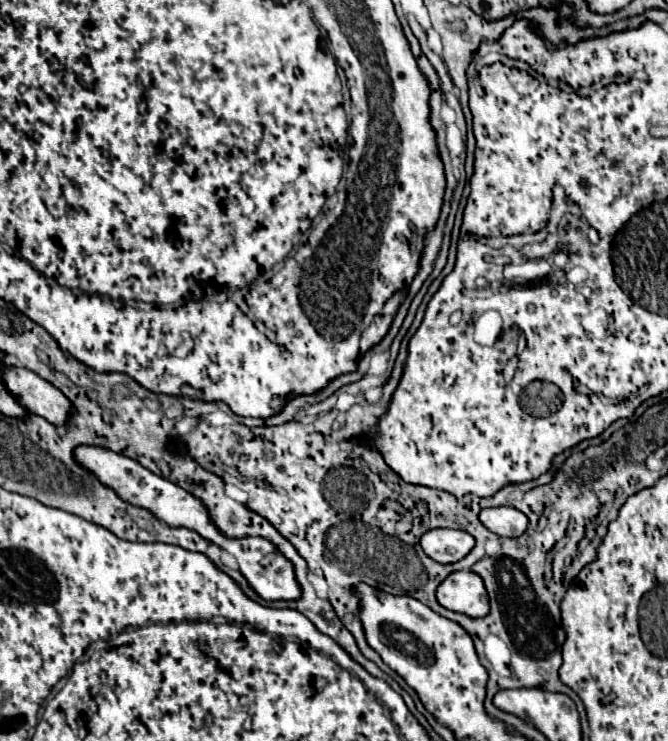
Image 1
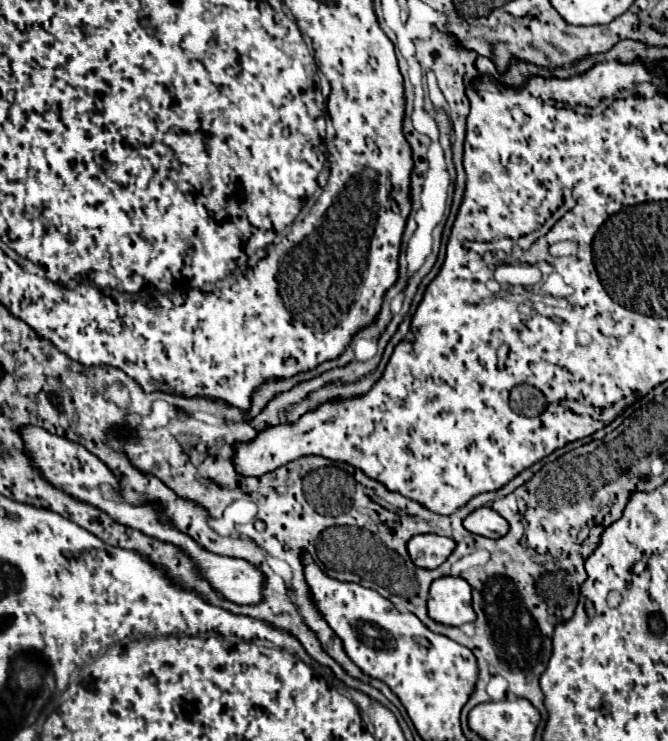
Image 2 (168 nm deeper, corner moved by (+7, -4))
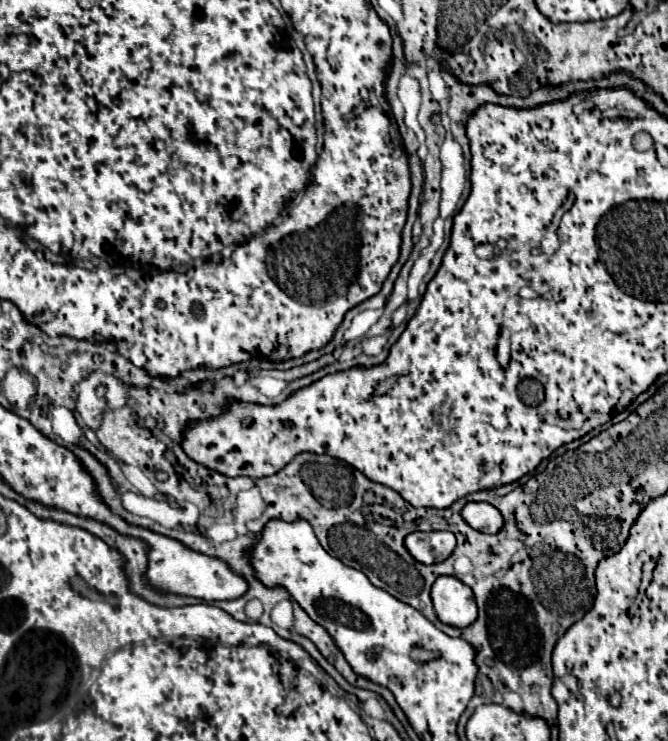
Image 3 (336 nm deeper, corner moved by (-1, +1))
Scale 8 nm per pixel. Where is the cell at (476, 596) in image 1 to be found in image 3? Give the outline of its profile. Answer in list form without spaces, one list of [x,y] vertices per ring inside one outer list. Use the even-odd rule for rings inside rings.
[[[438,577],[430,593],[438,619],[452,627],[468,627],[476,621],[476,601],[468,585],[456,577]]]

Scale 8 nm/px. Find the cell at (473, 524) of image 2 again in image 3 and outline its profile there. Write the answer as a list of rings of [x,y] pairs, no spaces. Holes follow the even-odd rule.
[[[466,503],[462,509],[462,519],[472,529],[482,533],[498,533],[504,525],[500,511],[490,503]]]

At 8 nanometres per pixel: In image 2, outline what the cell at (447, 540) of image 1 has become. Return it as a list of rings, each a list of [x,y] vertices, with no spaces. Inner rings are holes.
[[[420,534],[408,542],[408,554],[420,568],[438,568],[454,552],[456,542],[438,534]]]

